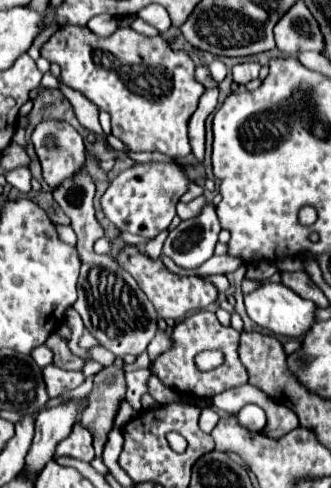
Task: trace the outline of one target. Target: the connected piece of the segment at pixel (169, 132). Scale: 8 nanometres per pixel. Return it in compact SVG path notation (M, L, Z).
M62 25L62 27L48 39L48 43L42 47L40 53L42 53L44 59L48 59L48 61L60 65L60 69L62 69L62 81L64 81L68 87L80 91L80 93L86 95L92 103L96 103L102 111L108 111L108 113L110 113L110 117L112 117L112 135L118 137L130 151L160 151L160 153L168 155L168 157L174 157L174 159L176 159L176 157L186 157L186 155L190 153L190 143L188 143L188 119L190 119L192 113L196 111L198 99L202 97L202 93L204 93L206 89L204 89L204 85L200 85L200 83L194 79L194 63L192 63L192 59L188 57L188 53L184 53L184 51L172 51L170 45L168 45L160 35L156 35L156 37L144 37L144 35L136 33L132 27L118 27L116 33L112 33L110 37L98 37L98 35L94 35L88 27L80 27L80 25Z

